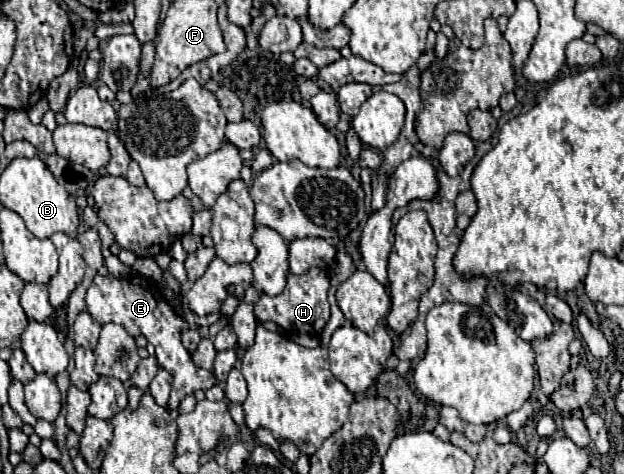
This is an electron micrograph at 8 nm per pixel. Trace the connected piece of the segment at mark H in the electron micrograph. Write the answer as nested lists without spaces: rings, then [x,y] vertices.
[[[311,267],[305,275],[289,275],[287,285],[281,295],[259,295],[259,301],[253,305],[254,314],[258,321],[275,321],[287,335],[295,333],[307,333],[307,335],[321,335],[329,321],[329,273],[321,267]]]

